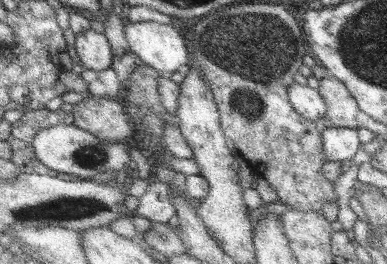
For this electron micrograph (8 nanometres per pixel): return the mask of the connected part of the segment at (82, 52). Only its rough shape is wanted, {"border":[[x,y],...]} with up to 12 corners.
{"border":[[90,29],[76,36],[80,63],[91,71],[111,69],[108,36]]}

